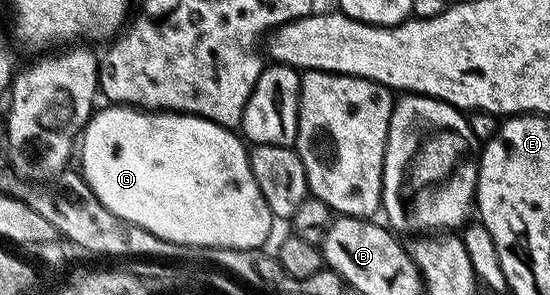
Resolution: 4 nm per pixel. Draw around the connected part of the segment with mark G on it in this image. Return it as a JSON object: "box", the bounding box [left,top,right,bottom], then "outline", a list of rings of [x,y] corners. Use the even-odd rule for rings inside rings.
{"box":[78,106,274,250],"outline":[[[104,106],[95,113],[92,119],[84,125],[82,139],[78,144],[79,171],[84,181],[94,190],[98,202],[106,206],[118,218],[131,224],[142,226],[150,230],[150,234],[158,234],[158,238],[169,240],[171,244],[184,244],[189,250],[201,248],[258,248],[263,249],[268,235],[272,232],[274,217],[270,206],[266,206],[266,198],[262,198],[262,190],[258,190],[258,182],[254,182],[254,174],[248,165],[249,149],[244,148],[245,141],[231,128],[223,128],[201,116],[185,116],[183,112],[158,112],[155,110],[141,110],[135,106]]]}

